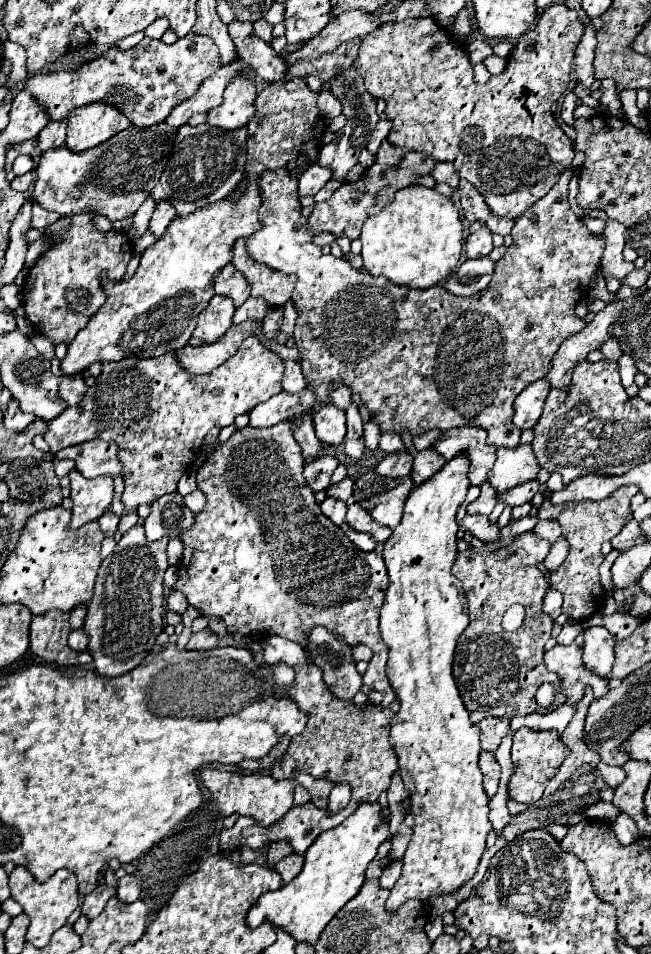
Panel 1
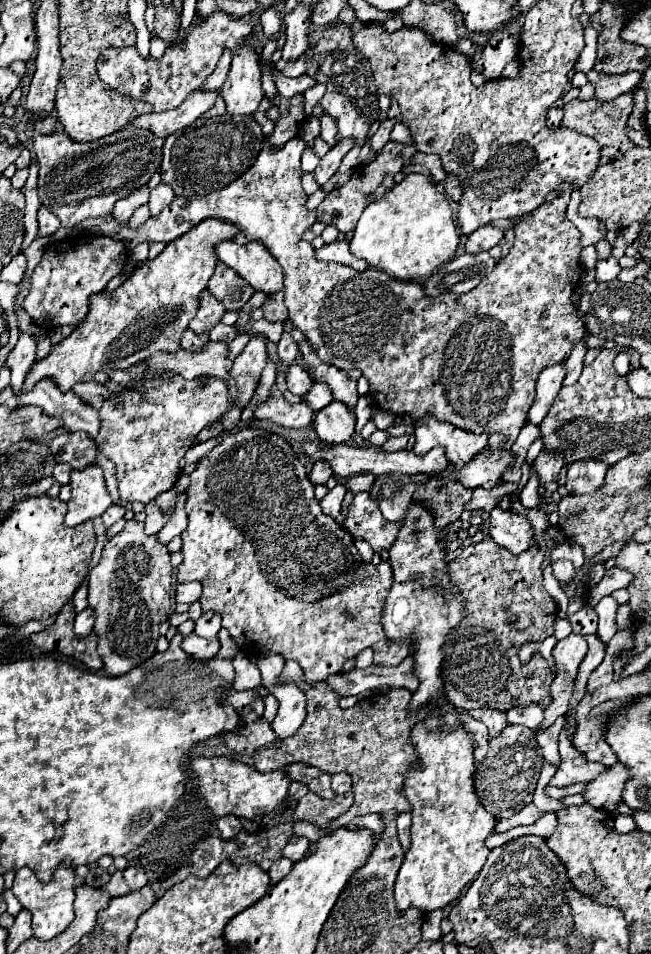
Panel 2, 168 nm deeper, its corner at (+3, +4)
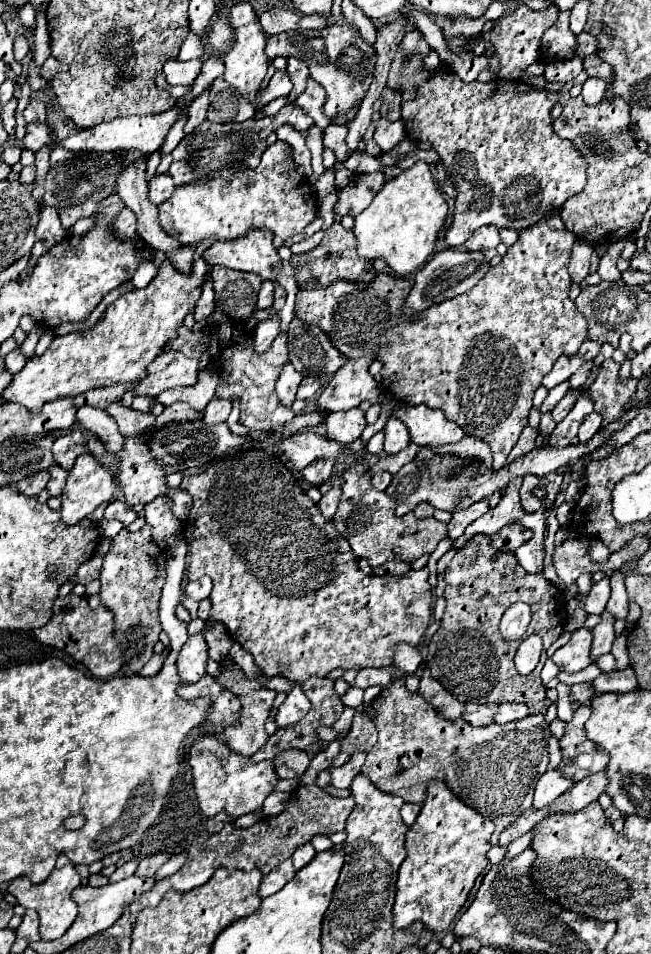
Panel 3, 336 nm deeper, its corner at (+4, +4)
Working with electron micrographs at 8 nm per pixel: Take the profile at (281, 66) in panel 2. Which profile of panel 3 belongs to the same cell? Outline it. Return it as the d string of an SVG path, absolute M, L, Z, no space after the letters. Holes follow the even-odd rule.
M275 70L273 78L269 80L267 90L265 90L263 94L259 94L259 96L255 98L255 102L257 102L257 106L265 106L265 104L269 104L271 100L275 100L275 98L279 98L279 96L287 96L289 92L291 92L289 74L287 74L285 70Z

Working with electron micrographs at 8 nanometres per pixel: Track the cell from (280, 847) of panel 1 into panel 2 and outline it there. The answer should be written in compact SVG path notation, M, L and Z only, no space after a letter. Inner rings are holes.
M294 836L294 838L286 844L286 848L284 848L284 856L286 856L286 858L290 858L292 862L298 862L298 860L302 860L302 858L304 858L304 854L306 854L308 846L310 846L310 842L308 842L306 838Z

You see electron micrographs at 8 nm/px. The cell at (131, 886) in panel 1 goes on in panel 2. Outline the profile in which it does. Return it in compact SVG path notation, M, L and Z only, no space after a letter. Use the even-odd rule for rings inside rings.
M134 866L126 868L124 870L124 878L126 878L130 890L138 890L138 888L148 884L148 876L146 876L146 872L142 868L134 868Z

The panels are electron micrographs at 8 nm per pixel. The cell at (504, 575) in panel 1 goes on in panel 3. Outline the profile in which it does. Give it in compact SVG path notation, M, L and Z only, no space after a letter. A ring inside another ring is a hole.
M477 534L467 542L449 562L443 572L445 578L445 616L441 628L429 642L427 666L431 676L457 700L475 704L503 704L523 702L529 708L545 700L545 686L539 678L539 668L521 676L515 672L513 656L517 642L507 642L499 636L497 618L513 602L527 602L531 606L533 632L539 636L559 636L565 626L565 606L561 590L547 582L543 574L529 574L517 566L511 552L497 552L489 536Z

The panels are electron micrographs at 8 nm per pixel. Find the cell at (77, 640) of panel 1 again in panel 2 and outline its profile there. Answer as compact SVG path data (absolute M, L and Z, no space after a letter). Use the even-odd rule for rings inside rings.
M88 606L86 610L82 610L76 616L74 632L76 632L76 636L88 636L92 632L92 626L94 626L94 610Z

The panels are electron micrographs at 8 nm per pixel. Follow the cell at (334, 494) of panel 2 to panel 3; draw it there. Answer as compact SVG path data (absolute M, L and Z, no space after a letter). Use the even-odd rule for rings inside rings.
M333 486L327 494L323 494L323 498L319 500L319 510L325 514L325 518L333 518L333 514L337 512L339 506L339 498L341 498L341 486Z

